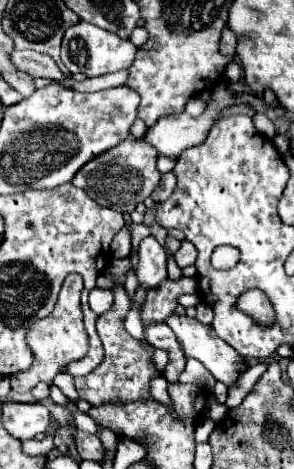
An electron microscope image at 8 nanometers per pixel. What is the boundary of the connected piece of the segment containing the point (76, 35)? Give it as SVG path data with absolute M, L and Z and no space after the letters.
M78 22L64 32L62 38L62 64L72 72L84 72L86 76L100 76L108 72L116 72L122 68L128 68L136 56L136 46L132 42L120 40L116 34L106 32L104 28L96 28L90 22Z

